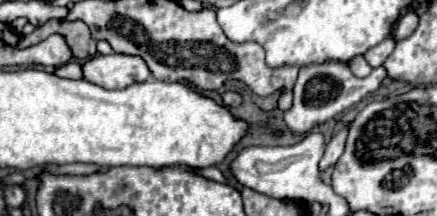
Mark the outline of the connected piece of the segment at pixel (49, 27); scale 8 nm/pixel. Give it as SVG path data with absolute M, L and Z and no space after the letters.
M47 20L43 26L37 26L31 34L21 36L17 48L29 48L33 44L39 44L45 38L49 38L51 34L63 36L67 46L71 48L73 58L77 58L77 60L89 60L97 54L97 42L93 40L87 24L83 24L81 20L75 20L75 22Z

